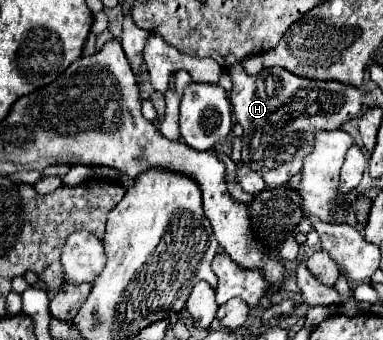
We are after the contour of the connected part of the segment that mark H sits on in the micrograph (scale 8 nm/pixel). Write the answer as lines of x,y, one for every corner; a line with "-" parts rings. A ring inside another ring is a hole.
234,64
230,74
234,82
230,92
234,118
244,128
242,162
258,172
268,188
278,188
300,172
318,130
338,130
362,110
364,92
342,82
300,78
284,68
264,68
250,76
240,64

